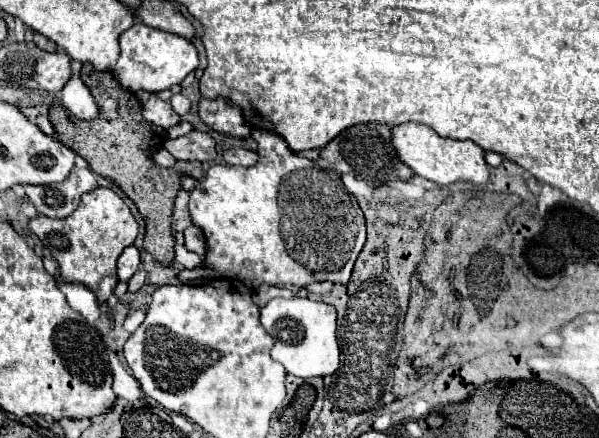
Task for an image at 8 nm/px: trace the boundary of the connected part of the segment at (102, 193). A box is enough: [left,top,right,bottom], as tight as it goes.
[28,187,138,303]

